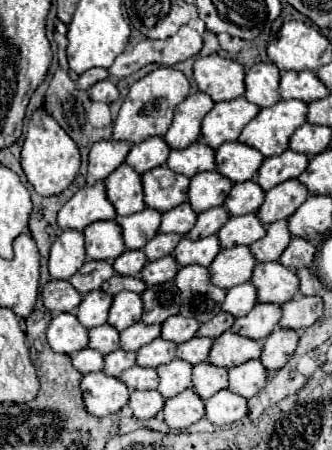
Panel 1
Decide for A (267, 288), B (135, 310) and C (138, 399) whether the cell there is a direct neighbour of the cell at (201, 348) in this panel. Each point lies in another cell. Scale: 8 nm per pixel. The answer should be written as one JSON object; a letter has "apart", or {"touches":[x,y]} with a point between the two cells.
{"A":"apart","B":"apart","C":"apart"}

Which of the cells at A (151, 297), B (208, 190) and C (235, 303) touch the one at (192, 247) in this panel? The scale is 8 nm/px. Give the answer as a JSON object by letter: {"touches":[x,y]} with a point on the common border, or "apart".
{"A":"apart","B":"apart","C":"apart"}

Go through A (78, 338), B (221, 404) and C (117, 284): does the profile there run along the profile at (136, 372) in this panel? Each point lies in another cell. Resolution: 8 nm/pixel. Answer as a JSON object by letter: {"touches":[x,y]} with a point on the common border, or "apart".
{"A":"apart","B":"apart","C":"apart"}

